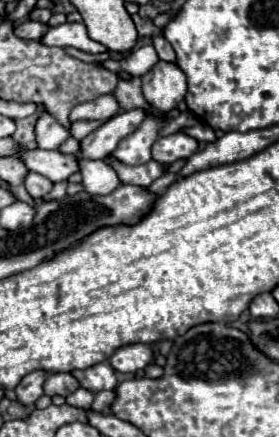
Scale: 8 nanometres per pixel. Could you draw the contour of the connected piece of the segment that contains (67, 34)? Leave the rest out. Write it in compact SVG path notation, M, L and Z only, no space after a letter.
M62 23L56 27L48 27L48 31L40 37L40 41L44 45L50 47L76 47L84 53L106 53L108 49L96 41L92 41L86 33L86 25L84 23Z

